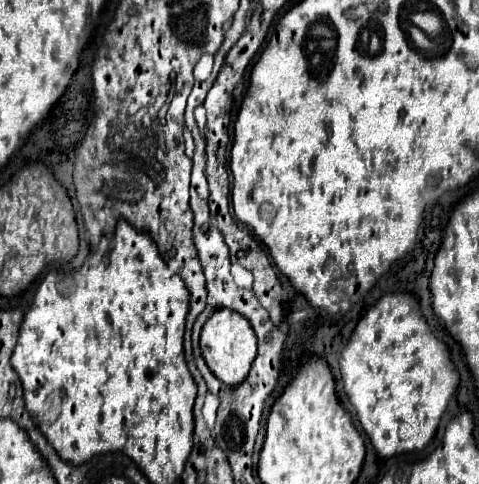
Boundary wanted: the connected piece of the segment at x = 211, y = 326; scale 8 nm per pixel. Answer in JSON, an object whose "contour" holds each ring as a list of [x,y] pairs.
{"contour":[[[218,310],[202,328],[200,350],[206,366],[220,382],[226,382],[226,386],[238,386],[248,376],[248,370],[256,358],[256,334],[244,316],[232,310]]]}

